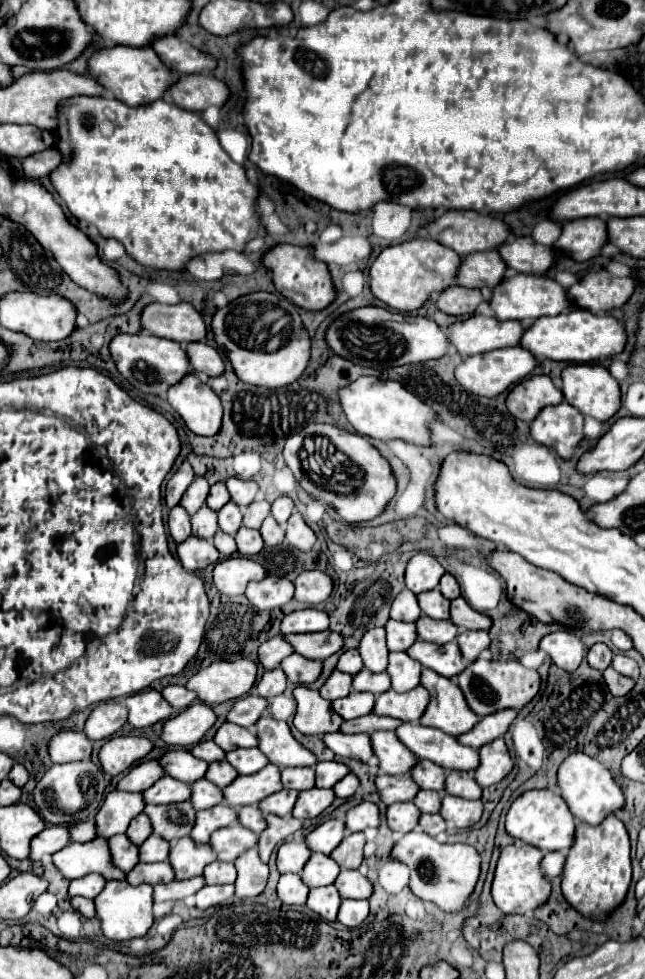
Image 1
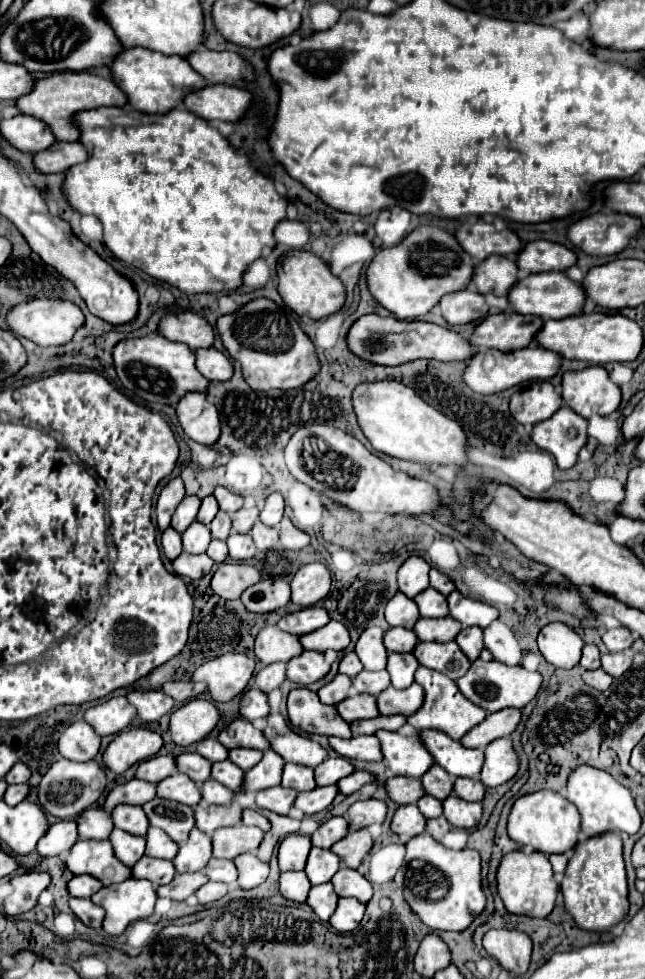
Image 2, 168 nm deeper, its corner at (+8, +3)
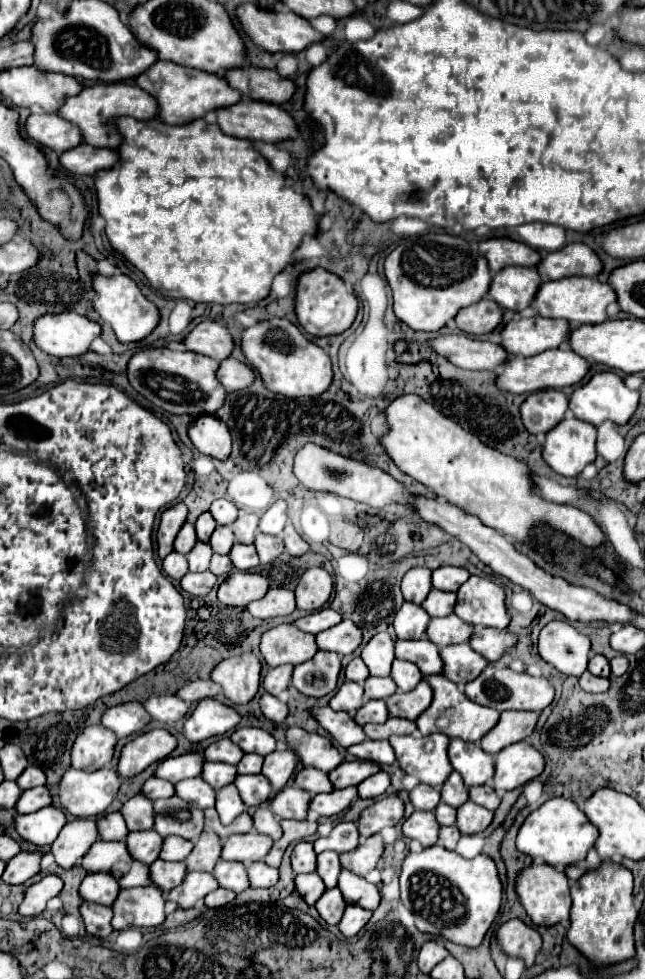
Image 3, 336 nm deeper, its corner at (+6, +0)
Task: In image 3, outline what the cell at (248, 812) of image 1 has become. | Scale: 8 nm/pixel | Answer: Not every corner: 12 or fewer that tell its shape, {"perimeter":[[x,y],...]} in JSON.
{"perimeter":[[267,807],[253,815],[253,827],[275,841],[281,827]]}

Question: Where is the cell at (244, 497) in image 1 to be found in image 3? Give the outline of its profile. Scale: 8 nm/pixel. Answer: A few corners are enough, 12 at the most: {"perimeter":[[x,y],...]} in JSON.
{"perimeter":[[217,499],[209,513],[219,525],[229,525],[237,519],[239,509]]}

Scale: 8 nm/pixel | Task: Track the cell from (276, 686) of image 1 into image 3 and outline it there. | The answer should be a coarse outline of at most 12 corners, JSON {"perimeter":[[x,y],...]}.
{"perimeter":[[293,665],[269,669],[263,689],[277,697],[289,687]]}

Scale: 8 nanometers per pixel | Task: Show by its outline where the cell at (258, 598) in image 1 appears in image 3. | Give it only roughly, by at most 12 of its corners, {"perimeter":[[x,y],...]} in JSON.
{"perimeter":[[273,587],[263,599],[247,605],[257,619],[289,615],[295,595]]}

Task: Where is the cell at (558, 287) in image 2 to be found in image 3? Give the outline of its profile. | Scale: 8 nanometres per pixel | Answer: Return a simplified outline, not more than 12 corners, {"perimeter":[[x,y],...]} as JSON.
{"perimeter":[[589,277],[541,283],[531,307],[541,317],[603,323],[615,301]]}

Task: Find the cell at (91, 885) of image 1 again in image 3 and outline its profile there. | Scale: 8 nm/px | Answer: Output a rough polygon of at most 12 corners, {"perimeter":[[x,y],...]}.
{"perimeter":[[89,873],[79,887],[83,901],[113,903],[119,885],[109,873]]}

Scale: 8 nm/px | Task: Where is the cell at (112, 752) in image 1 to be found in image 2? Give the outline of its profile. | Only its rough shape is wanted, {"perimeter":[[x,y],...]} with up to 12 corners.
{"perimeter":[[147,728],[123,730],[103,762],[115,774],[157,754],[163,738]]}

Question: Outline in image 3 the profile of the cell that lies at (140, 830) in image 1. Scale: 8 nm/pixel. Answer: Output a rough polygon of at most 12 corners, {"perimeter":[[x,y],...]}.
{"perimeter":[[143,795],[121,807],[129,831],[153,827],[153,803]]}

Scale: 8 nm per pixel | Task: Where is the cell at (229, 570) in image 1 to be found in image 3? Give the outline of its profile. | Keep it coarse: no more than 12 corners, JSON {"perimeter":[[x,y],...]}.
{"perimeter":[[233,571],[219,585],[223,605],[247,607],[269,589],[263,575]]}

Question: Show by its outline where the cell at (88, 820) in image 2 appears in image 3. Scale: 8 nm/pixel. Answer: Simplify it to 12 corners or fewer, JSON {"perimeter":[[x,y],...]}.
{"perimeter":[[121,813],[97,817],[103,841],[123,841],[129,833]]}

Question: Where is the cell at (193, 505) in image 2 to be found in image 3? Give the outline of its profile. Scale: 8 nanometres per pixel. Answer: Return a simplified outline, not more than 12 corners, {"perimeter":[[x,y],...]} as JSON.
{"perimeter":[[187,521],[175,537],[175,549],[193,549],[195,527]]}

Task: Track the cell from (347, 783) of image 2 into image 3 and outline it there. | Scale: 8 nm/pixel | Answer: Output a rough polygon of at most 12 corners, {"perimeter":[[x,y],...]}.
{"perimeter":[[385,771],[375,773],[357,785],[361,799],[379,797],[391,781]]}

